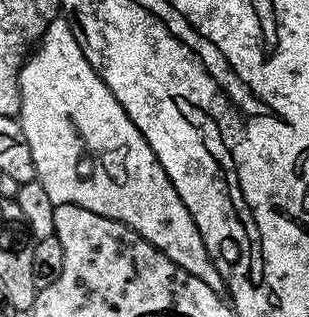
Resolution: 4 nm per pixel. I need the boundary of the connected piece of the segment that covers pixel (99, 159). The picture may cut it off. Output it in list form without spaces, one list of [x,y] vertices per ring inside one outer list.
[[[64,17],[54,18],[35,52],[30,53],[21,67],[19,121],[23,136],[27,136],[27,144],[31,148],[31,160],[35,160],[36,181],[43,184],[43,189],[47,191],[47,196],[51,196],[53,203],[79,204],[79,208],[87,208],[87,212],[99,212],[99,216],[107,216],[122,222],[124,226],[130,226],[139,232],[139,236],[143,236],[143,240],[159,248],[159,252],[166,254],[188,274],[199,276],[207,288],[224,291],[225,282],[203,244],[203,236],[199,236],[195,220],[191,220],[191,212],[187,212],[179,192],[175,192],[167,172],[163,172],[155,152],[151,152],[139,128],[135,128],[119,100],[115,100],[111,88],[107,88],[105,81],[87,60],[80,37],[75,33],[70,19]]]

